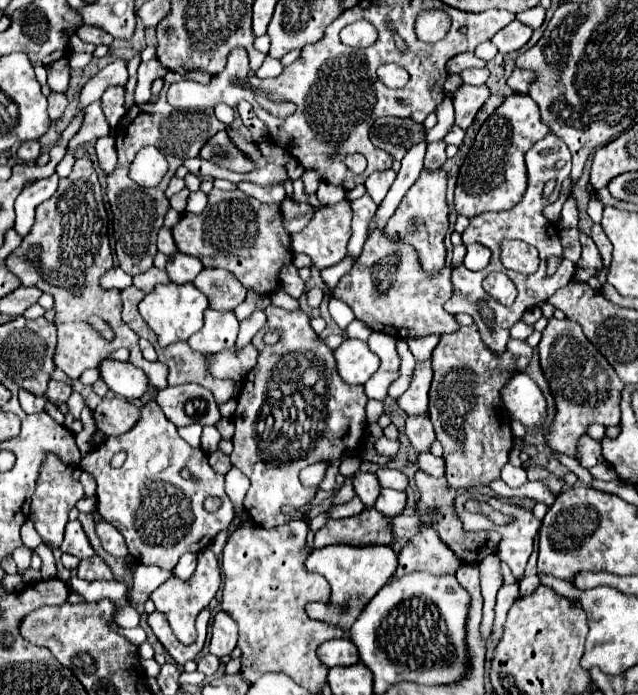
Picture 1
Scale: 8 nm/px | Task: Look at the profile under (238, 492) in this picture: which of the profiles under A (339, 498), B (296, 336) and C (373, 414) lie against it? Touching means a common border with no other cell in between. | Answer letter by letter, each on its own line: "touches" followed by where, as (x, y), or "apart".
A: apart
B: touches (247, 489)
C: apart

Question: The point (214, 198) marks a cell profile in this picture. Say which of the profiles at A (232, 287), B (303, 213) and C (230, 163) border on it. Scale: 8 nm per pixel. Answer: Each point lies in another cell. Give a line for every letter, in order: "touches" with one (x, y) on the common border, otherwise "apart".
A: touches (231, 274)
B: touches (282, 221)
C: apart

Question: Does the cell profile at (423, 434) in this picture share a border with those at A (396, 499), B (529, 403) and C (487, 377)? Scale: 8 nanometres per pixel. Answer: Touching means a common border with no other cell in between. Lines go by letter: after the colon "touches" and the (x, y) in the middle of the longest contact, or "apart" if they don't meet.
A: apart
B: apart
C: touches (433, 427)

